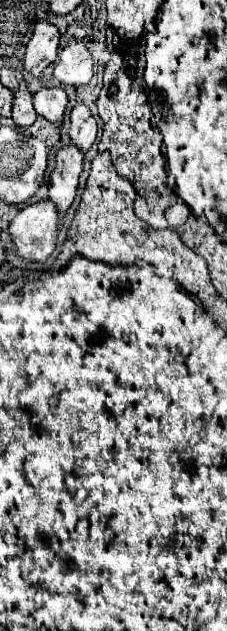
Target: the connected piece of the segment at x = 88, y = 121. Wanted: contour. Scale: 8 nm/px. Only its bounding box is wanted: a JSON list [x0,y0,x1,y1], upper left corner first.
[69,104,97,152]

